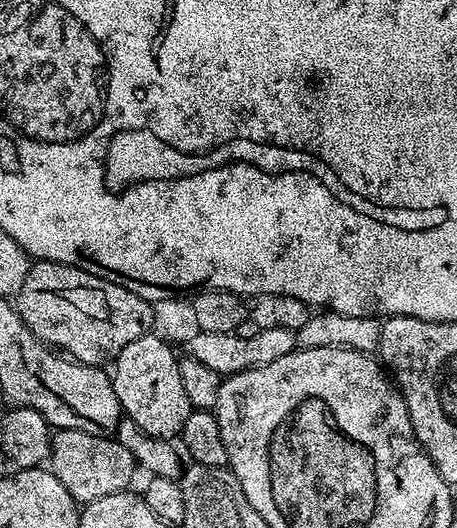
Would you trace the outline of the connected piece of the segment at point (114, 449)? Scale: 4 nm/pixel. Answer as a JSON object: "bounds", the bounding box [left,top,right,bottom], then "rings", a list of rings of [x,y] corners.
{"bounds":[49,430,133,505],"rings":[[[56,430],[51,436],[49,469],[69,489],[76,504],[86,505],[101,497],[128,490],[131,483],[133,460],[129,449],[120,445],[118,438],[103,433],[90,435],[84,431]]]}

